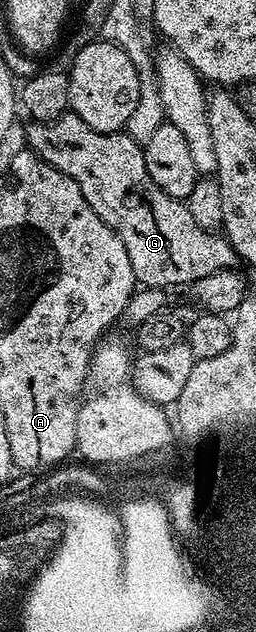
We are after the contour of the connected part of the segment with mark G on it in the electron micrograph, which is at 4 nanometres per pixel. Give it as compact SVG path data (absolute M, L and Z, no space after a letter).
M73 111L64 112L53 120L33 120L25 132L28 151L35 153L43 162L47 162L55 170L67 174L77 183L83 198L103 218L103 222L123 242L127 250L127 258L131 258L133 279L138 285L146 288L175 289L176 284L192 286L197 280L206 278L219 271L236 269L239 264L237 251L229 245L224 235L216 231L201 228L199 222L191 216L188 203L168 196L147 172L145 149L133 141L124 131L100 132Z

